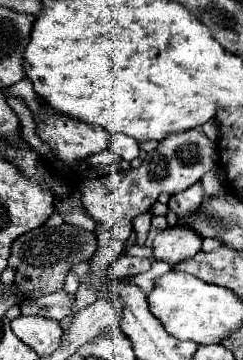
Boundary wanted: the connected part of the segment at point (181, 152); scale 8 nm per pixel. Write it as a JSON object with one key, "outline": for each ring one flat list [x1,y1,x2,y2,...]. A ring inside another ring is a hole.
{"outline":[[189,130,185,134,171,134,169,138,161,140,159,148,149,152,147,158,139,168,129,170,117,170,107,176,99,176,93,180,83,182,81,186,81,202,89,216,95,220,97,228,97,242,99,248,91,258,91,274,87,276,89,282,83,282,77,290,77,310,85,308,87,304,95,302,97,292,101,290,105,278,107,278,107,266,119,258,125,250,127,238,133,234,131,222,135,216,149,212,149,208,157,202,159,194,177,194,181,190,187,190,189,186,197,184,213,166,217,160,217,144,209,140,199,130]]}

